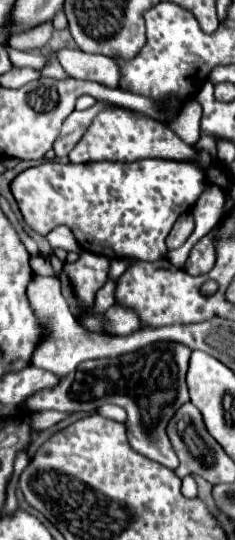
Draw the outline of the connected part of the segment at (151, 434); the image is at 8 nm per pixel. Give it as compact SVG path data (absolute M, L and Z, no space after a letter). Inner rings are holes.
M154 342L130 354L82 362L74 372L60 380L56 390L42 390L40 394L34 394L26 404L26 412L46 408L60 412L78 412L78 406L94 406L94 400L118 404L128 412L126 428L130 446L142 456L170 470L176 470L178 458L168 440L166 426L176 410L190 400L186 388L190 352L192 350L188 346L178 342Z

